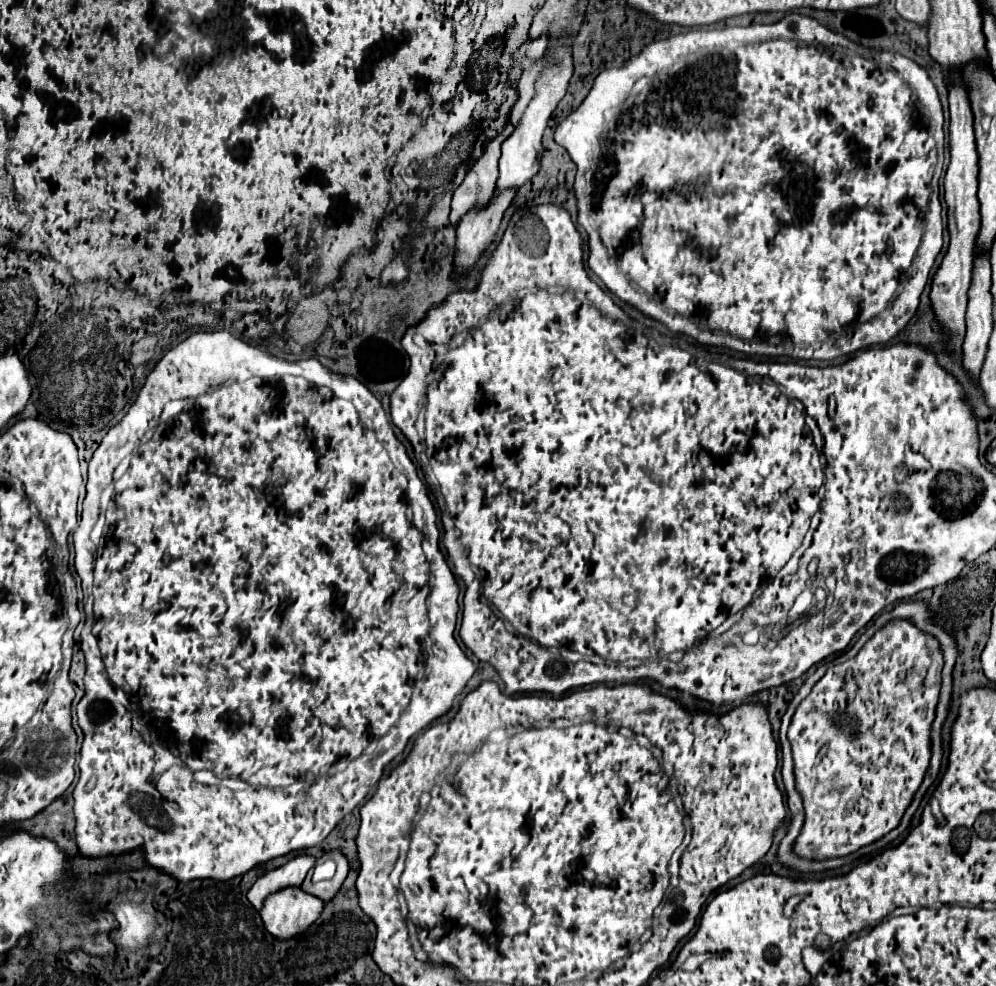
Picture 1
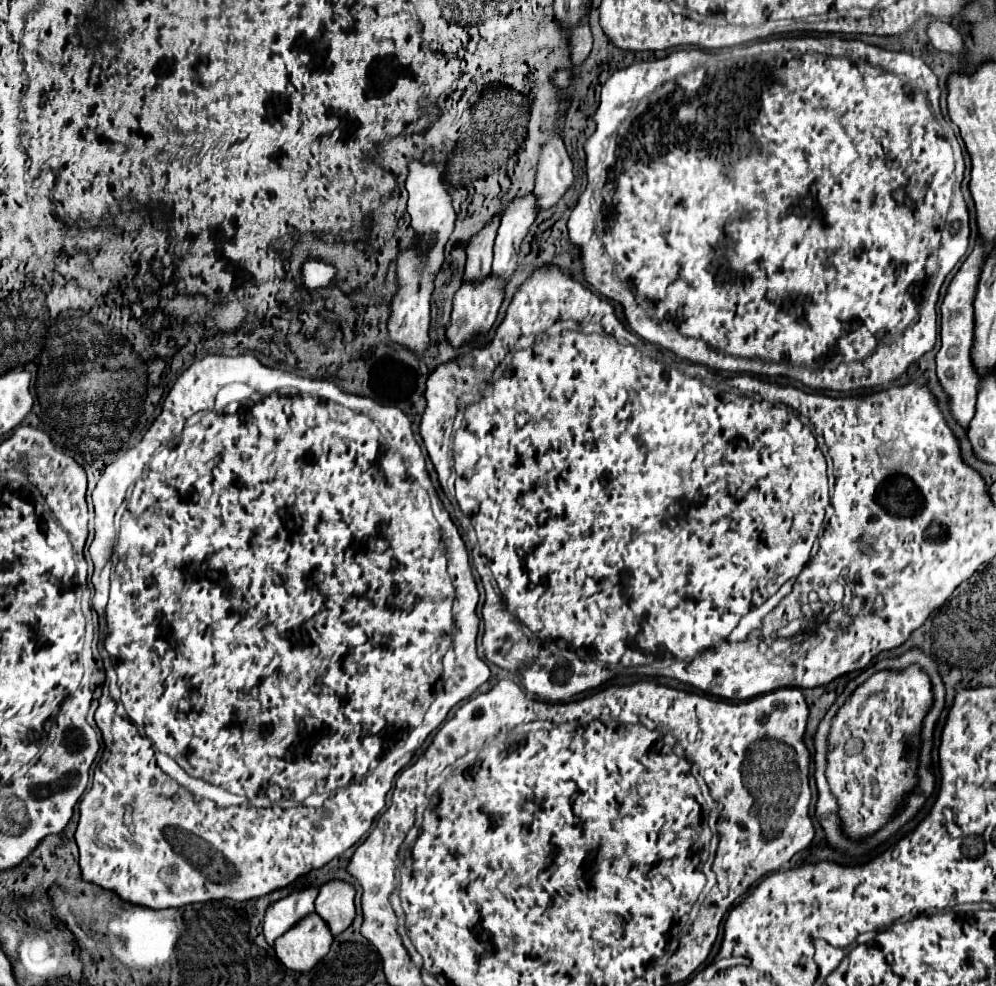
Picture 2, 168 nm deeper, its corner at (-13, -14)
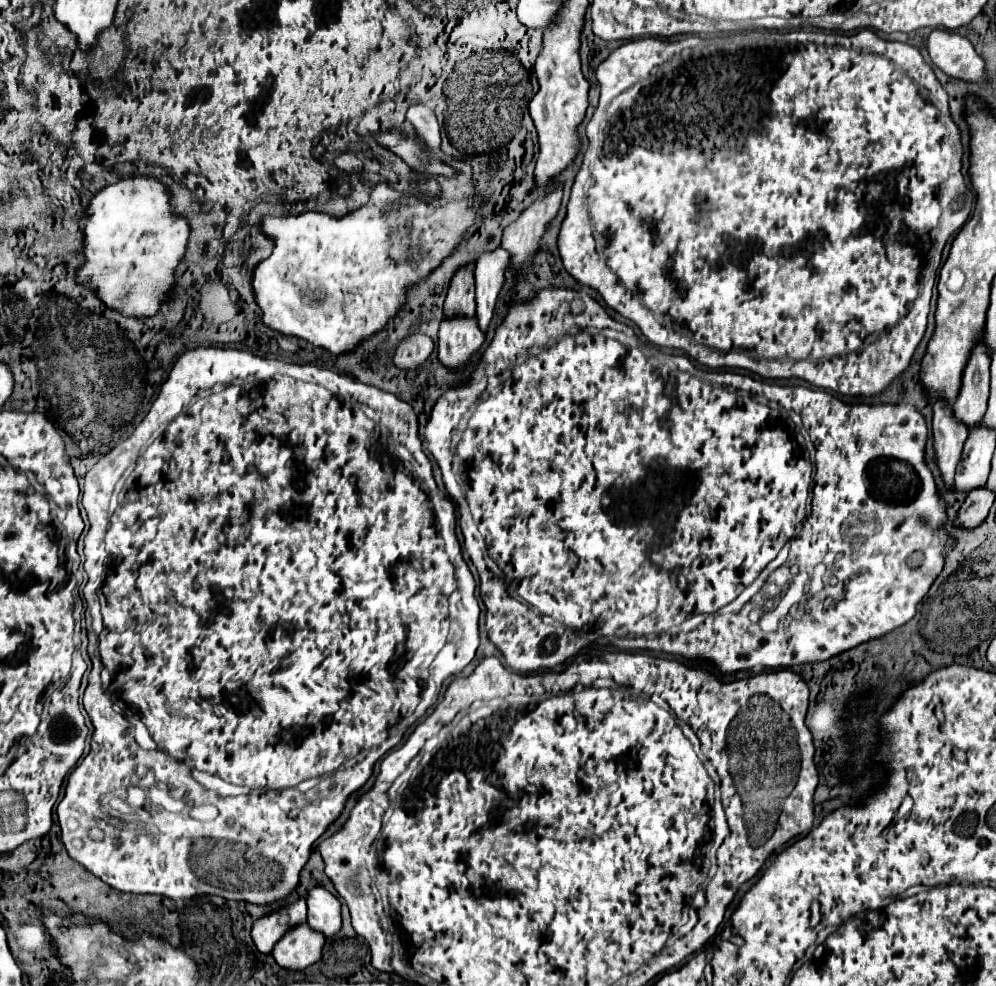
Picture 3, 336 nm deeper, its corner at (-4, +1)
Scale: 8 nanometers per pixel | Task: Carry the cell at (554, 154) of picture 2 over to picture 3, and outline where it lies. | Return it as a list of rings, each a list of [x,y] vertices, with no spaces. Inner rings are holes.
[[[562,182],[554,184],[542,198],[534,200],[520,216],[504,228],[502,246],[510,252],[512,264],[522,266],[532,252],[538,248],[538,242],[546,230],[546,224],[556,216],[562,200]]]

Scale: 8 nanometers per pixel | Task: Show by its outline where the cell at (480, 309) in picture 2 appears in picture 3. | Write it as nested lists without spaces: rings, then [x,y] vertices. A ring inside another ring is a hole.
[[[452,316],[444,318],[438,330],[438,358],[444,366],[458,368],[468,362],[470,354],[484,342],[484,332],[478,326],[476,316]]]

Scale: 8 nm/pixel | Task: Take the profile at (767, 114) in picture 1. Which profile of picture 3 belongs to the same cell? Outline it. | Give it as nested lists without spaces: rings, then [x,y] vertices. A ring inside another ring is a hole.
[[[792,30],[788,34],[770,34],[770,32],[748,32],[748,34],[732,34],[722,38],[700,38],[700,36],[684,36],[680,40],[660,40],[660,38],[640,38],[616,48],[596,70],[596,80],[600,84],[600,104],[592,122],[588,124],[588,150],[584,152],[584,162],[580,172],[576,174],[576,182],[572,186],[570,202],[566,208],[566,218],[560,226],[558,250],[564,262],[564,268],[580,282],[590,288],[596,288],[604,302],[620,312],[624,318],[638,324],[642,334],[666,348],[684,350],[692,360],[708,366],[708,368],[744,368],[762,378],[802,378],[814,386],[846,394],[846,396],[874,396],[882,392],[908,364],[910,358],[920,344],[926,332],[926,318],[930,310],[930,296],[936,278],[936,270],[940,266],[942,248],[946,240],[958,232],[970,218],[974,206],[974,192],[968,190],[966,181],[961,173],[962,150],[958,140],[958,128],[950,118],[948,112],[948,94],[944,92],[942,84],[934,76],[934,70],[924,62],[918,48],[902,42],[890,42],[876,36],[872,30],[860,30],[850,36],[842,34],[826,34],[826,32],[806,32],[806,30]],[[592,124],[598,124],[596,132],[592,134]],[[594,146],[594,150],[592,150]],[[616,274],[616,276],[610,276]]]

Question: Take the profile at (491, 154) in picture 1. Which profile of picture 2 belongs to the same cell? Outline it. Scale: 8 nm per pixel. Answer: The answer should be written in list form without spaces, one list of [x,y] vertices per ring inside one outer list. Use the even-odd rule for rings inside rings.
[[[493,217],[491,223],[471,239],[467,245],[467,267],[463,281],[483,281],[491,273],[493,261],[493,241],[499,227],[499,217]]]

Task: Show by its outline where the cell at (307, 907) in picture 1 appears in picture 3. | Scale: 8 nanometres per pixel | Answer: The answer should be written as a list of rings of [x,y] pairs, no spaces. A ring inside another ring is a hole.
[[[308,922],[292,926],[274,946],[272,956],[278,966],[286,970],[304,970],[320,960],[320,952],[326,938],[322,932],[316,932]]]

